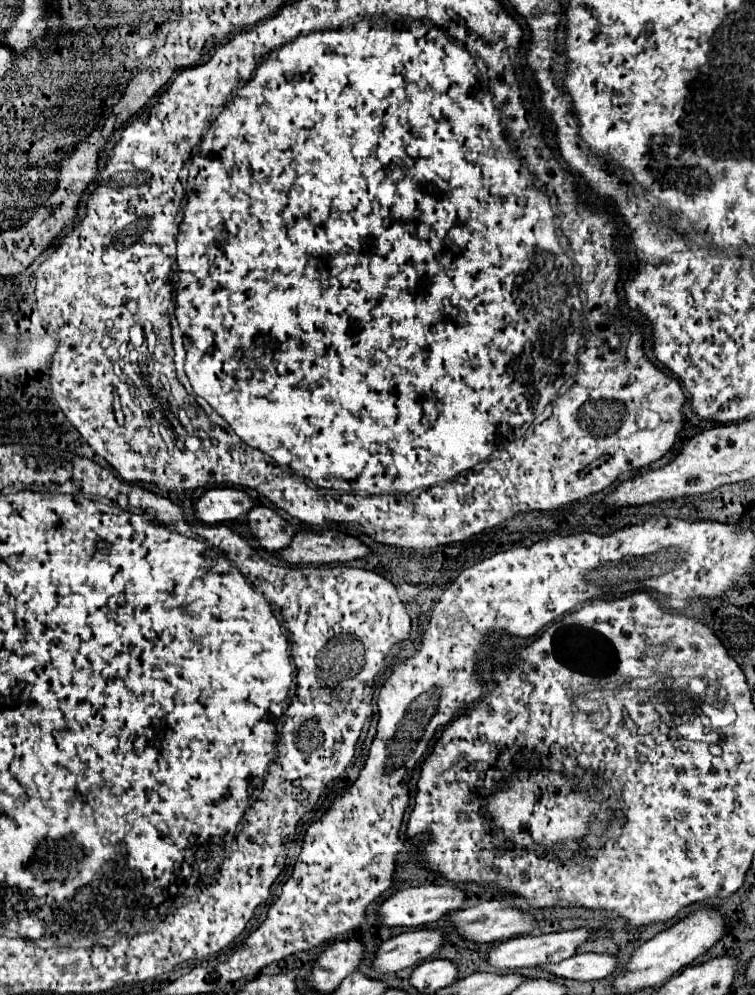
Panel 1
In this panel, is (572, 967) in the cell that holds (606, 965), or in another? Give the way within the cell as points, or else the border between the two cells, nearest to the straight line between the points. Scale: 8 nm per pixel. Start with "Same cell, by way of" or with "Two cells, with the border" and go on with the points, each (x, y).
Same cell, by way of (589, 970)

